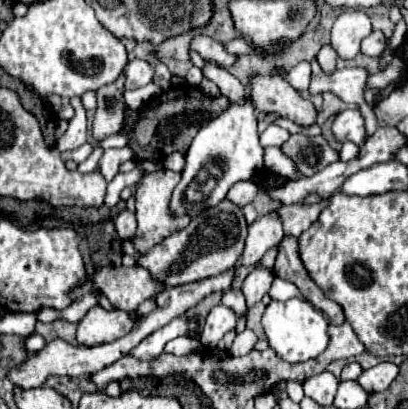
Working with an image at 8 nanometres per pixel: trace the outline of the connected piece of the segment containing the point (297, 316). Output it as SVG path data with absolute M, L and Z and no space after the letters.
M290 298L286 302L272 300L262 316L262 326L270 342L270 348L286 362L306 362L310 358L316 358L326 350L330 342L328 320L318 310L314 310L310 302L302 298Z

